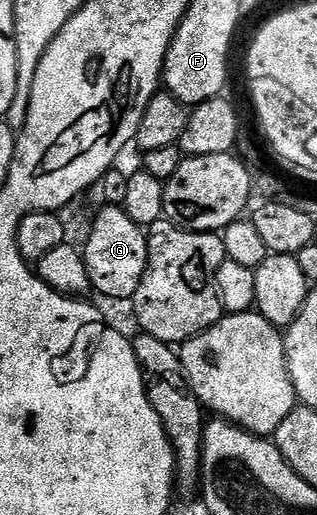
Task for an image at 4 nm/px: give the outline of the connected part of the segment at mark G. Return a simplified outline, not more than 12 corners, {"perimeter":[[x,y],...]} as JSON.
{"perimeter":[[103,205],[82,248],[92,288],[134,300],[148,232]]}

